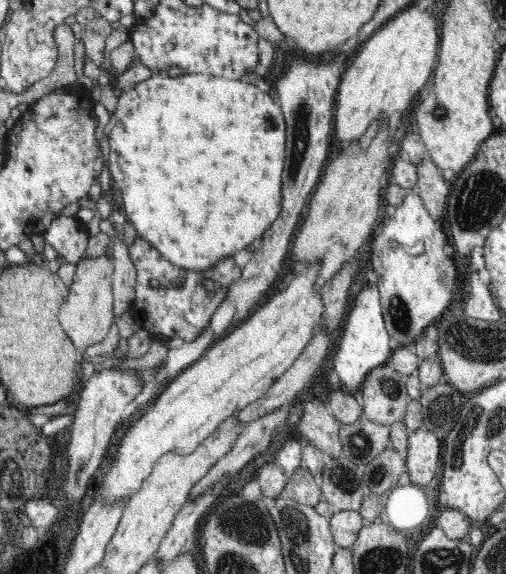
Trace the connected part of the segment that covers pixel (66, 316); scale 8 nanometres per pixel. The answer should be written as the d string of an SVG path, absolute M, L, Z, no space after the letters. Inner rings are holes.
M105 255L98 258L81 259L75 263L73 284L68 288L68 299L63 303L58 315L64 332L73 341L74 347L84 351L89 346L101 343L114 324L112 258Z

